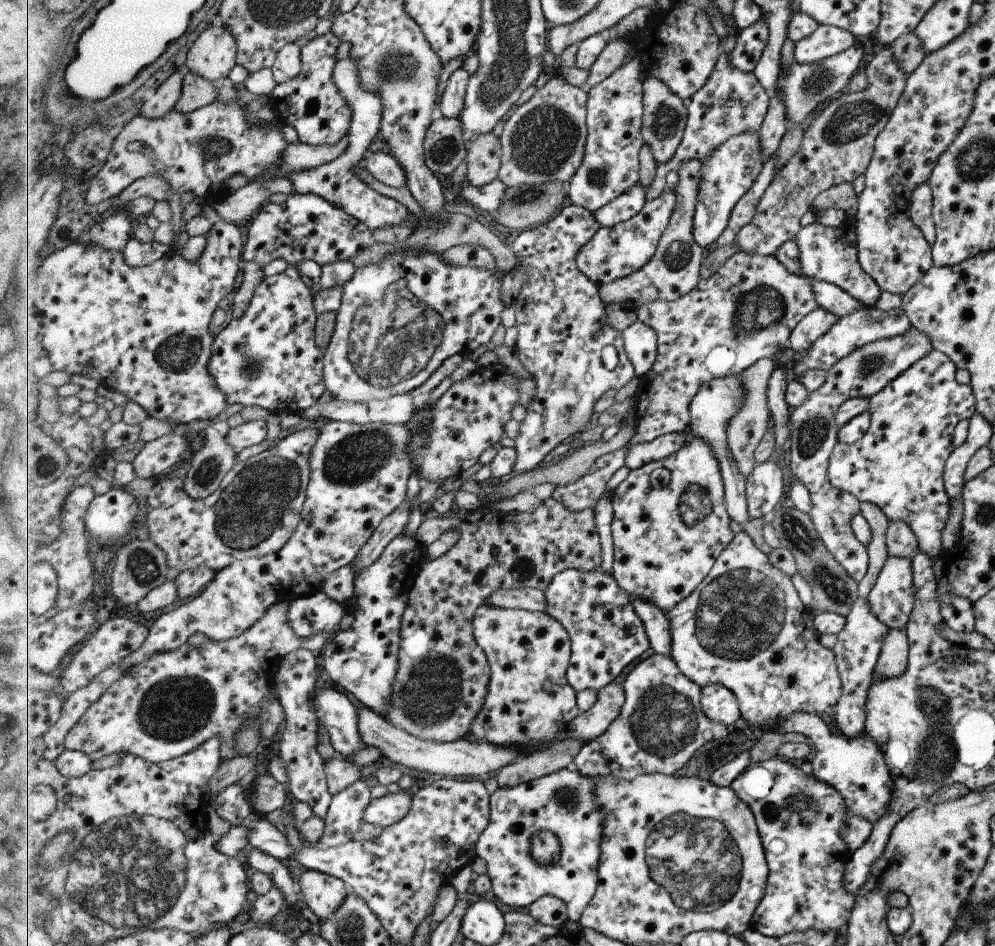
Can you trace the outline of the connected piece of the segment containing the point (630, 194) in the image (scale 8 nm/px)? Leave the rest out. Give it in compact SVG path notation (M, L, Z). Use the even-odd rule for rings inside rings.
M639 182L631 190L621 195L619 199L615 199L607 207L603 207L600 211L593 214L603 227L612 227L616 224L631 220L647 204L647 193L648 188L646 189Z

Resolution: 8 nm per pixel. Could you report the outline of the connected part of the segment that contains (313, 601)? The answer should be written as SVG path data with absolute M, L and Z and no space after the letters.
M323 591L300 596L291 601L290 625L301 638L321 631L337 634L348 607L329 598Z

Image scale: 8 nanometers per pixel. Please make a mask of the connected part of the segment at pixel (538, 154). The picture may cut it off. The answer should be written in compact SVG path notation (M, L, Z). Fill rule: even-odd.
M559 74L537 89L531 99L517 108L504 123L504 130L500 136L503 166L500 168L499 179L508 187L519 187L525 183L540 185L555 181L569 182L581 166L586 153L588 100L589 93L586 88L571 84Z

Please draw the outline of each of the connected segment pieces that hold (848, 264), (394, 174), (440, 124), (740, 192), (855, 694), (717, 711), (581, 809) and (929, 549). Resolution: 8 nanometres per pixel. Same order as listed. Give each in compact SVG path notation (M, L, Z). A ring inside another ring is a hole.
M847 219L841 226L831 228L821 226L817 222L800 227L793 240L797 245L799 256L798 265L807 278L815 279L816 281L823 281L826 283L833 283L835 286L847 291L855 300L860 302L861 308L871 308L874 306L874 302L877 300L880 288L873 282L873 279L861 270L860 264L856 255L856 232L853 219Z
M377 152L364 162L363 167L378 181L395 188L407 186L407 175L400 160L391 152Z
M459 117L435 118L425 137L426 163L436 174L449 176L468 158L469 145Z
M748 131L742 135L735 135L727 142L724 142L703 165L702 181L700 184L700 204L696 208L694 217L696 241L703 247L711 246L717 242L718 238L727 230L731 215L739 199L755 184L757 178L764 169L764 160L762 159L762 148L760 145L760 133Z
M859 597L844 616L843 628L835 636L836 641L832 647L842 691L835 705L833 718L835 727L844 737L855 739L856 736L863 734L867 689L871 684L881 641L888 630L880 620L875 618L867 601Z
M710 684L702 689L704 711L714 721L731 726L742 717L740 700L730 688L720 684Z
M573 767L523 783L512 789L499 788L491 794L491 820L484 834L481 835L476 851L478 856L488 864L487 875L490 878L491 889L499 901L513 908L527 909L545 895L553 895L565 901L569 921L580 922L585 908L592 902L600 886L598 870L603 838L607 834L604 828L606 818L596 805L594 786L592 777L583 776L581 771ZM539 831L551 831L560 838L562 851L559 863L542 865L531 856L530 844Z
M935 349L914 362L879 392L870 396L867 410L870 414L870 425L867 432L850 445L837 442L832 448L827 468L828 481L833 488L848 492L859 501L875 504L889 523L901 521L908 524L916 538L918 550L933 562L932 571L936 586L941 589L946 588L948 580L944 574L945 560L940 534L950 511L950 498L944 491L942 481L944 462L954 449L951 434L955 424L962 418L970 418L976 412L971 387L957 384L954 379L956 369L945 353Z

